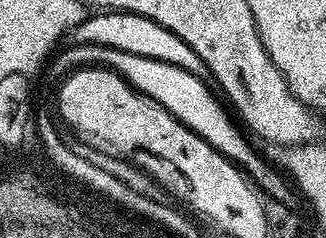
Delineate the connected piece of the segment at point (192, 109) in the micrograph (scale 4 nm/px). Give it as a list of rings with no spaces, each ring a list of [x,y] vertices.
[[[70,44],[62,47],[48,61],[48,68],[49,76],[54,82],[65,80],[72,72],[77,72],[81,68],[106,68],[112,72],[118,72],[135,91],[150,96],[159,107],[167,109],[180,124],[188,126],[195,134],[202,136],[214,150],[223,153],[234,164],[244,169],[250,181],[258,189],[268,188],[269,192],[273,192],[281,200],[291,201],[289,192],[282,184],[283,180],[278,180],[277,176],[268,170],[270,161],[266,157],[256,156],[253,153],[252,146],[241,137],[242,129],[235,123],[226,105],[220,99],[217,101],[213,97],[214,89],[212,87],[209,89],[210,85],[206,81],[195,78],[195,74],[187,74],[187,70],[179,66],[171,66],[167,62],[159,62],[155,58],[143,58],[139,54],[131,54],[123,50],[115,50],[111,46],[98,44]]]

